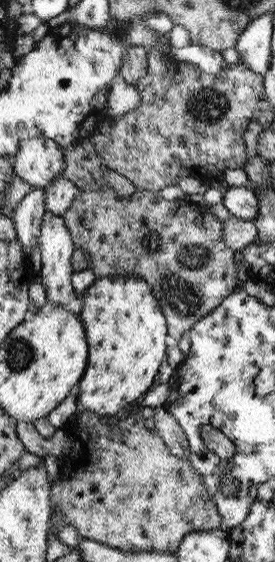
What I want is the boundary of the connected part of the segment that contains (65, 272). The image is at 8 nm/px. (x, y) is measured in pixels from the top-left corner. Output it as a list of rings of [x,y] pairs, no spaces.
[[[45,212],[43,222],[41,222],[41,234],[39,234],[38,247],[41,251],[42,268],[39,278],[45,285],[47,303],[59,302],[63,308],[78,312],[79,305],[77,292],[73,286],[73,241],[71,232],[65,227],[62,216],[57,216],[53,212]]]

